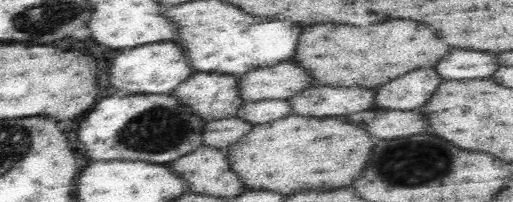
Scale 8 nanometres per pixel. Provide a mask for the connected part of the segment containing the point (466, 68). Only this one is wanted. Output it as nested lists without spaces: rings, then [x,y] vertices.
[[[453,50],[443,56],[433,70],[443,80],[473,80],[491,76],[497,70],[495,56],[489,52],[471,52],[471,50]]]

